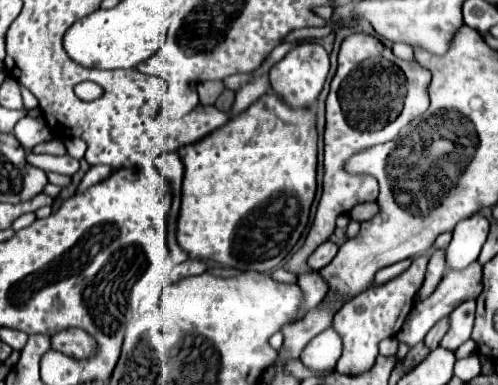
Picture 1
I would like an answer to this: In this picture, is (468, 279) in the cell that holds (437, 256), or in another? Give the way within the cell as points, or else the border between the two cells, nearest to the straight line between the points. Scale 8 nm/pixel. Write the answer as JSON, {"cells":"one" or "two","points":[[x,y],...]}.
{"cells":"two","points":[[415,300],[424,301],[424,299],[430,297],[440,284],[440,281],[442,281],[442,277],[447,273],[447,270]]}

